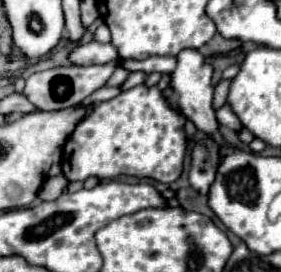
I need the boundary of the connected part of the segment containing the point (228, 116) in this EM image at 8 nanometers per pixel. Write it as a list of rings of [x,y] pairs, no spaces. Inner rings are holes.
[[[222,106],[218,112],[216,112],[216,116],[218,116],[218,122],[222,124],[222,126],[228,126],[228,128],[232,128],[232,130],[240,130],[242,128],[242,122],[238,120],[238,116],[230,110],[230,106]]]

